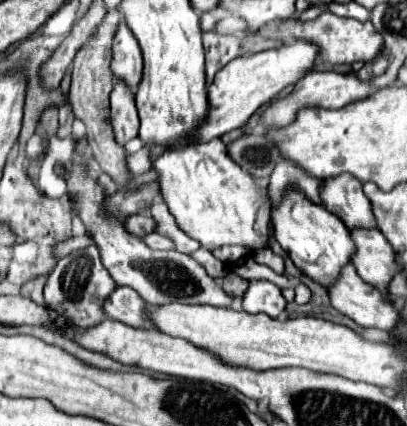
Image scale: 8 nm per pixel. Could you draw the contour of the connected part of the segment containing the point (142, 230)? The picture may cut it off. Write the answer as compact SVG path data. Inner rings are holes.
M138 213L138 215L130 215L126 219L126 229L130 233L134 233L136 237L144 237L152 231L156 231L156 221L150 217L150 213Z

